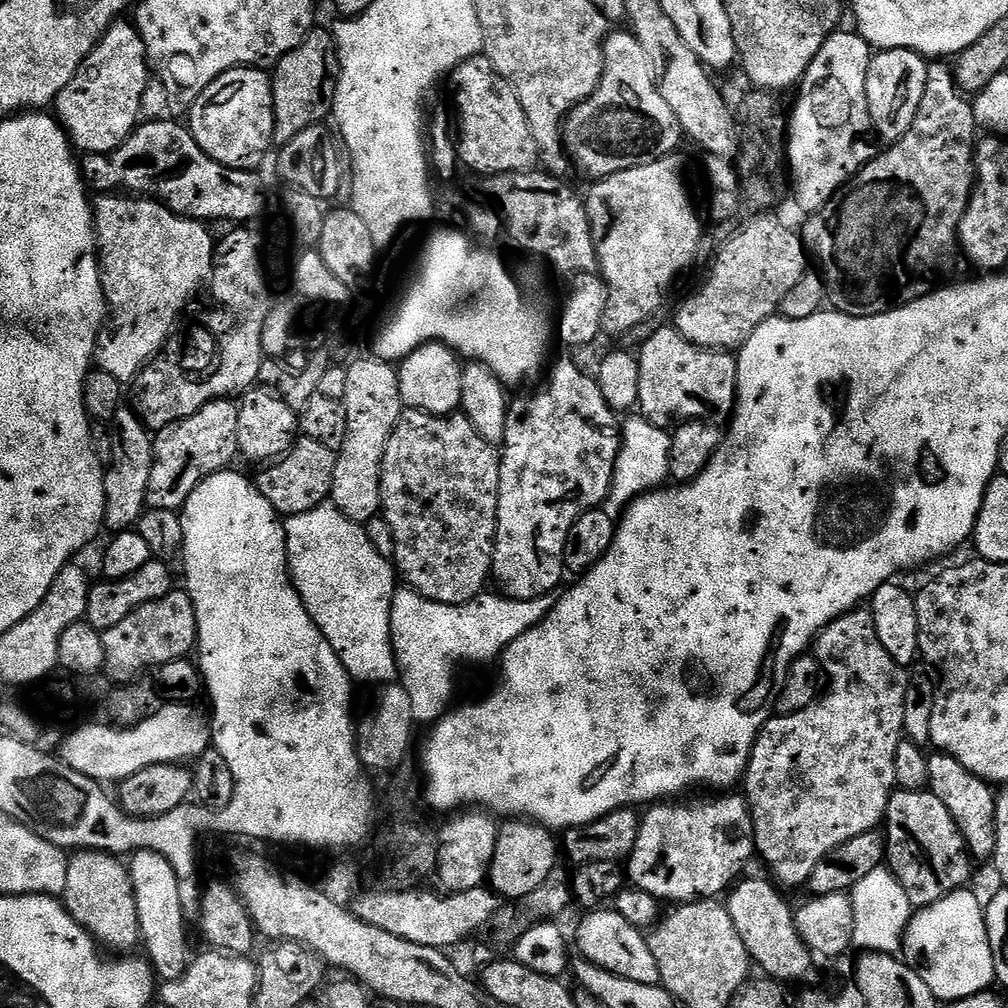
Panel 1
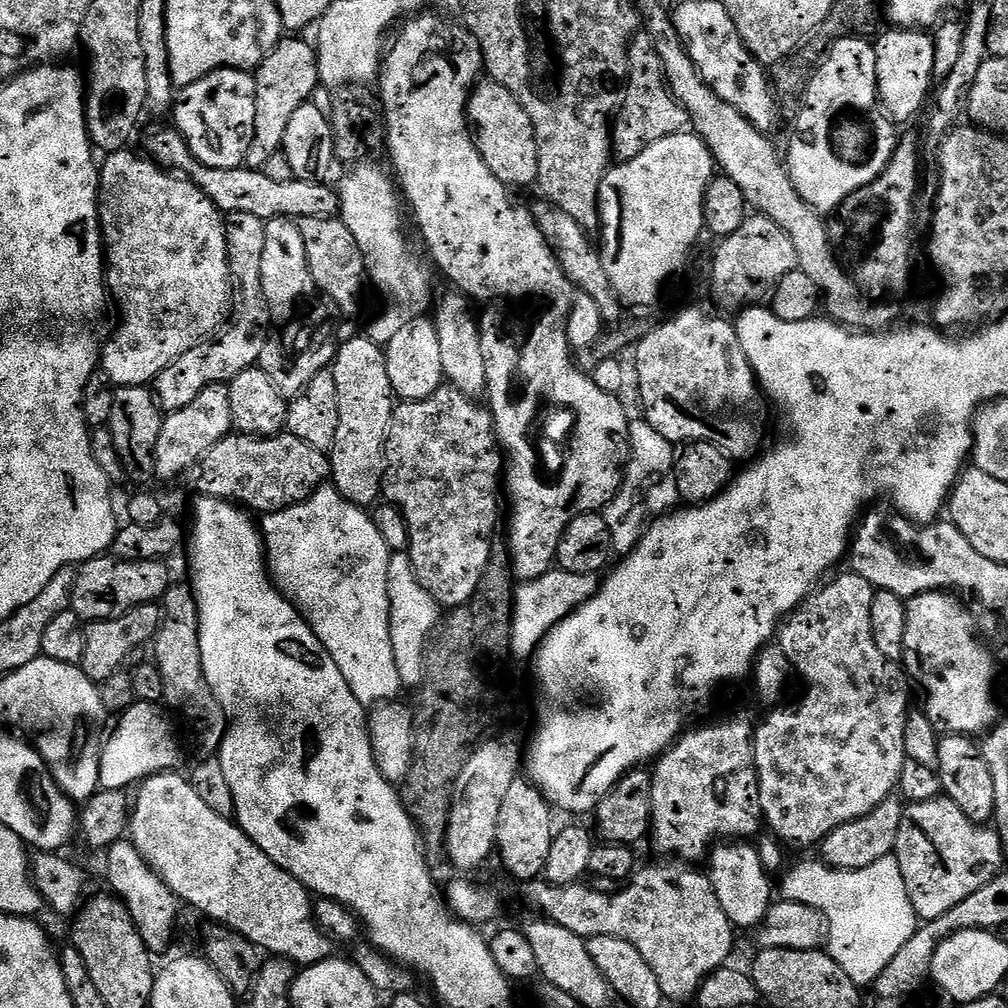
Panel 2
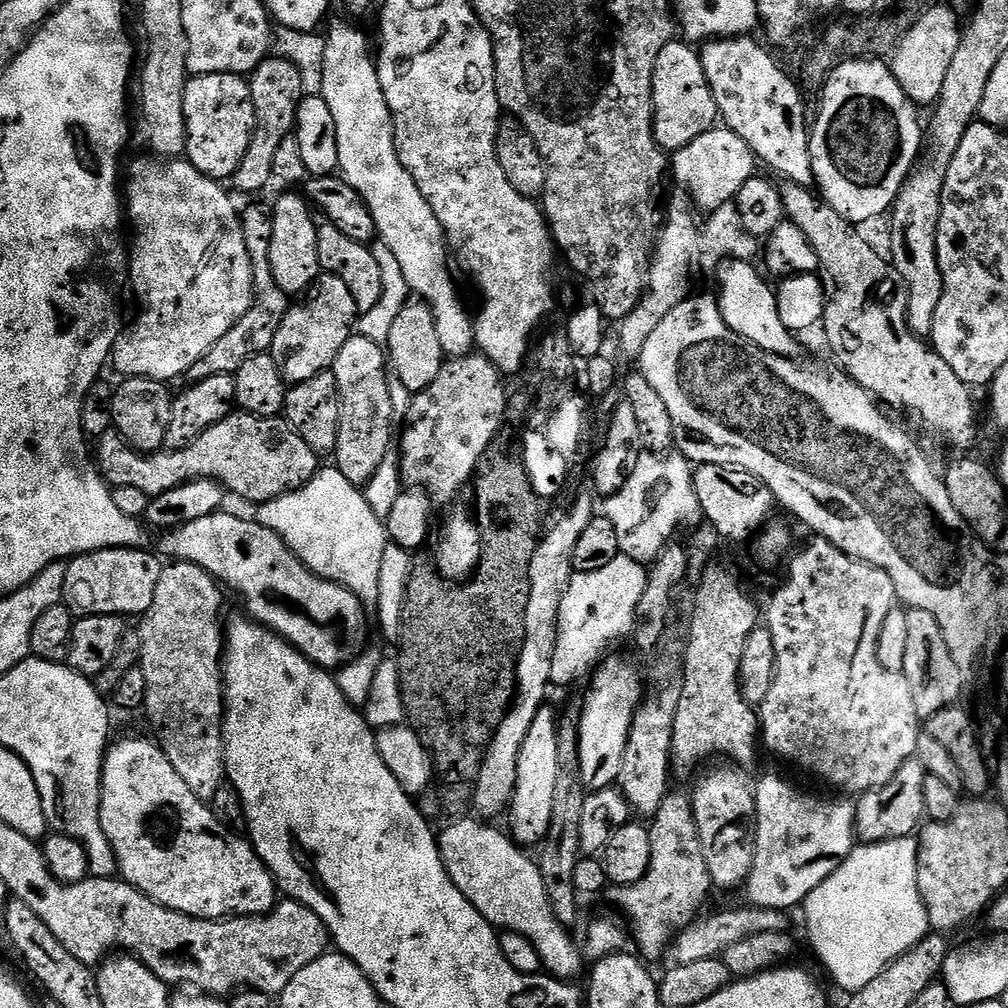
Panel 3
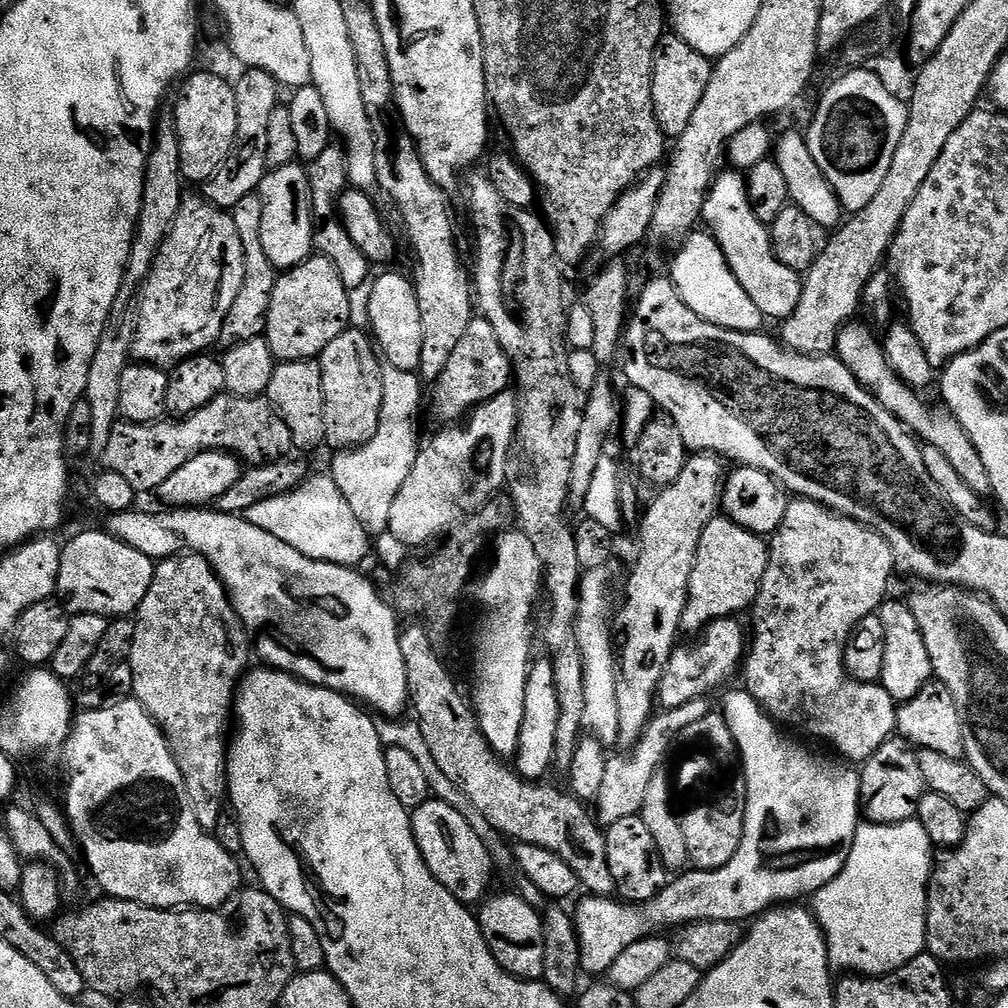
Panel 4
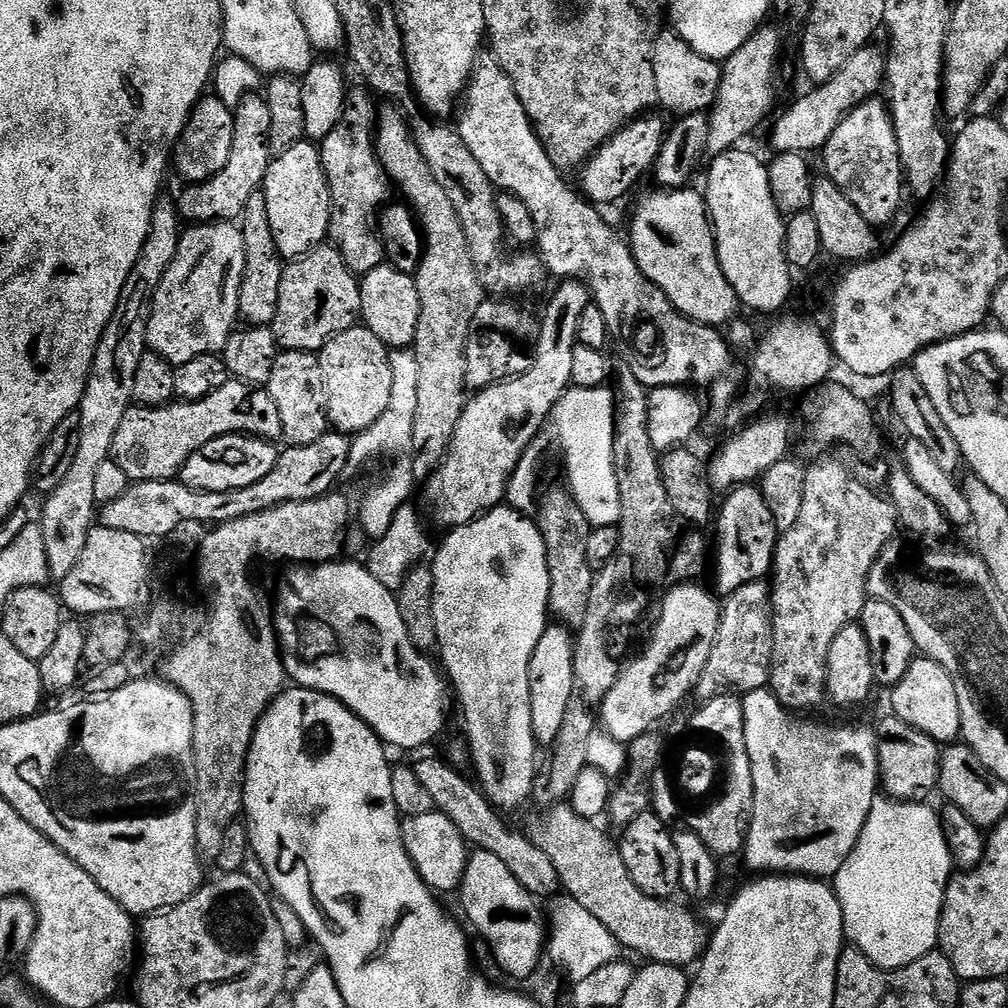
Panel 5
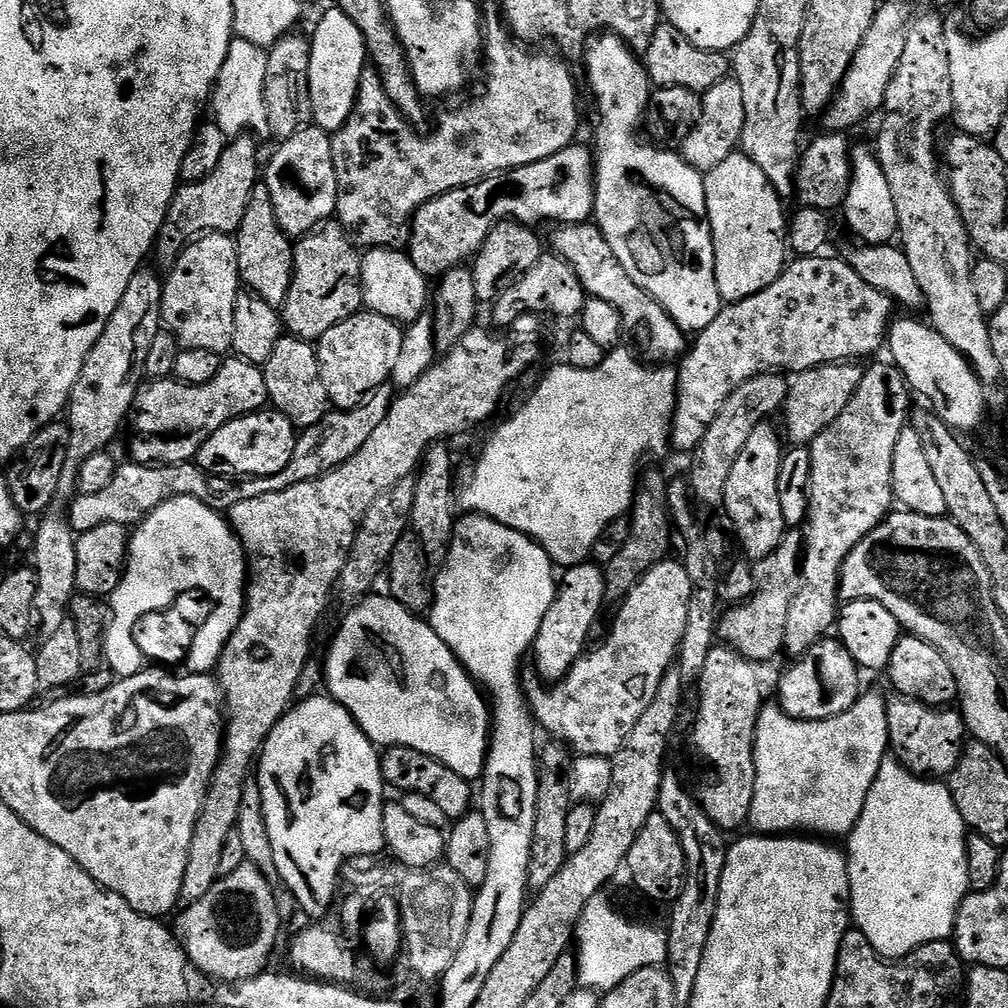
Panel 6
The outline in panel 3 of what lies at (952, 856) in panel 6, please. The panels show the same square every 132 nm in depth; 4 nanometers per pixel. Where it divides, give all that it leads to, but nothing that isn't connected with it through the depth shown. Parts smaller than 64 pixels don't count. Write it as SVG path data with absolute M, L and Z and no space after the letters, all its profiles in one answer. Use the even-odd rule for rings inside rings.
M907 836L897 840L887 840L877 844L860 844L853 847L852 853L845 860L839 861L834 872L804 899L802 911L804 911L804 928L808 931L808 940L812 943L812 948L816 951L821 966L832 975L833 982L844 991L844 994L862 990L862 986L874 982L874 978L878 978L878 974L882 974L882 970L886 970L886 966L890 966L890 962L894 962L902 954L906 954L906 950L910 950L919 940L923 940L925 936L929 935L928 915L916 889L916 846L917 841L912 836Z

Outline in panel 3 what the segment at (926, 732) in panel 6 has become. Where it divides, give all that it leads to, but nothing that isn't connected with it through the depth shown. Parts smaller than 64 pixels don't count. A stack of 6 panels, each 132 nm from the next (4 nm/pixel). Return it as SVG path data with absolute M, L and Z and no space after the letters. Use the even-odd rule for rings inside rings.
M909 758L882 786L863 793L855 801L854 836L860 844L877 844L912 836L921 827L924 815L925 771L919 760Z

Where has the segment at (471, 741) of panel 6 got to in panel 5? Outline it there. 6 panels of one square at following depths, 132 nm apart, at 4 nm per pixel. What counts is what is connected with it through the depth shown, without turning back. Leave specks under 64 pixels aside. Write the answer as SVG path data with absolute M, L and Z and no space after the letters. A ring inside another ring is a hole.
M329 562L318 564L312 567L292 566L288 573L280 580L280 589L276 592L276 604L274 600L274 627L278 637L278 647L281 656L284 658L284 670L287 679L293 685L301 688L309 688L315 692L321 692L340 700L345 706L363 720L373 732L389 749L392 748L424 748L431 740L436 740L444 732L448 724L448 707L454 704L450 695L450 684L442 675L441 669L435 664L432 665L429 658L423 651L415 648L414 642L407 636L406 626L403 625L402 617L399 614L398 602L394 592L386 589L381 583L368 572L363 563L340 564L341 562Z

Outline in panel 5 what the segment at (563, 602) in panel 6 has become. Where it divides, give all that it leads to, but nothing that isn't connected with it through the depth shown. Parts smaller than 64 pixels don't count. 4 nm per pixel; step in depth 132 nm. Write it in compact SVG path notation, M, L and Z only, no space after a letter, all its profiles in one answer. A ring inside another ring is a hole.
M556 622L547 625L530 658L529 684L533 736L537 745L551 746L554 738L558 738L570 702L570 689L574 687L574 636L567 627Z

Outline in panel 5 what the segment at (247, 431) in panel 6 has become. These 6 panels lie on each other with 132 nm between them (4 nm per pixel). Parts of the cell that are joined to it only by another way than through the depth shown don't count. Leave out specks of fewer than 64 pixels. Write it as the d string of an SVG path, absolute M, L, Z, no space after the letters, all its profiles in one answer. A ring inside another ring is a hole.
M247 434L214 438L214 442L206 442L202 450L190 454L190 458L182 466L178 479L180 483L194 490L242 490L242 486L259 482L261 478L266 478L266 474L270 474L270 470L274 470L274 462L278 455L276 447L273 441Z

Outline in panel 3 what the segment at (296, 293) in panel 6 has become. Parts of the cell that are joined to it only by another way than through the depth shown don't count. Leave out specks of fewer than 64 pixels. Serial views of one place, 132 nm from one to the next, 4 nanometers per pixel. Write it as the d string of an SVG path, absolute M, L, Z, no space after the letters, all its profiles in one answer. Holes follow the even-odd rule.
M328 282L332 284L313 283L307 294L299 299L298 303L292 303L285 309L284 315L280 318L273 334L270 338L269 351L271 355L279 360L280 370L283 374L285 383L293 384L302 381L308 381L320 371L329 369L334 358L337 356L337 350L345 344L351 331L352 318L358 314L356 303L353 302L353 296L345 284L339 282Z

